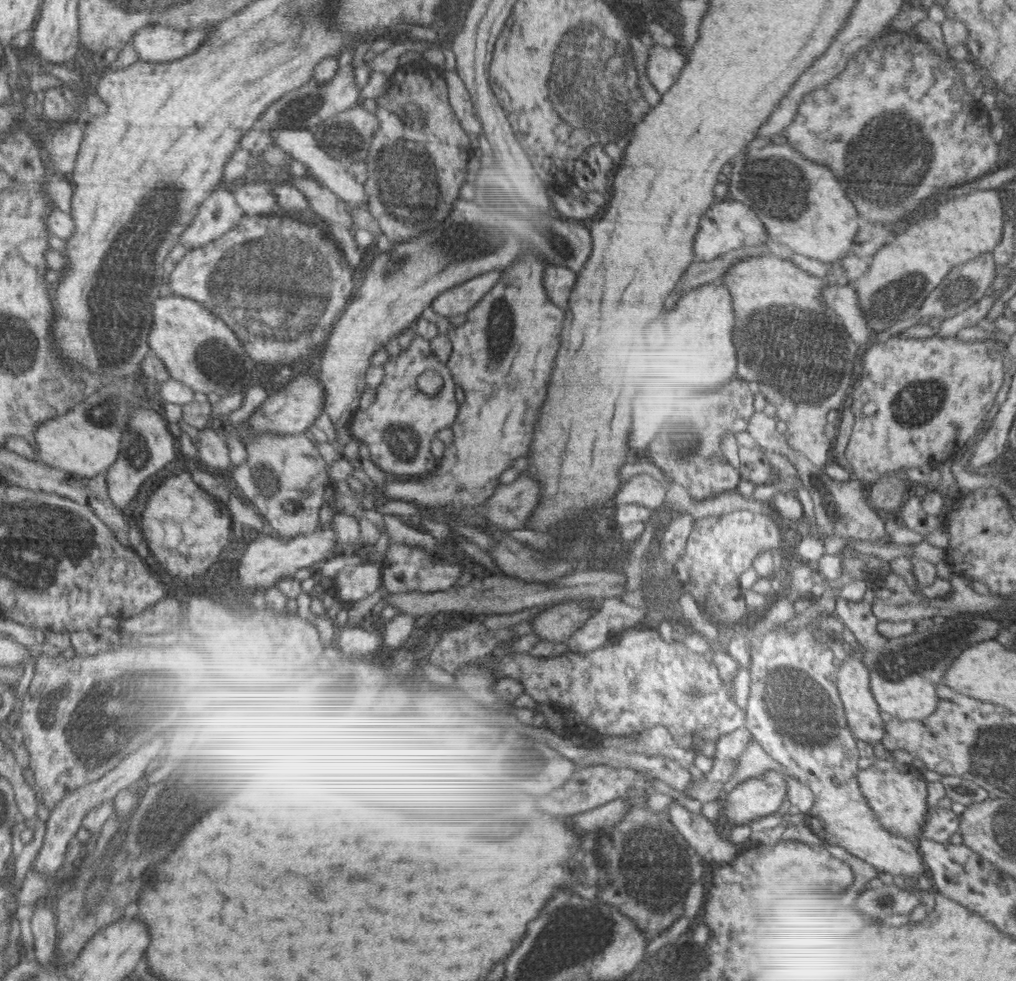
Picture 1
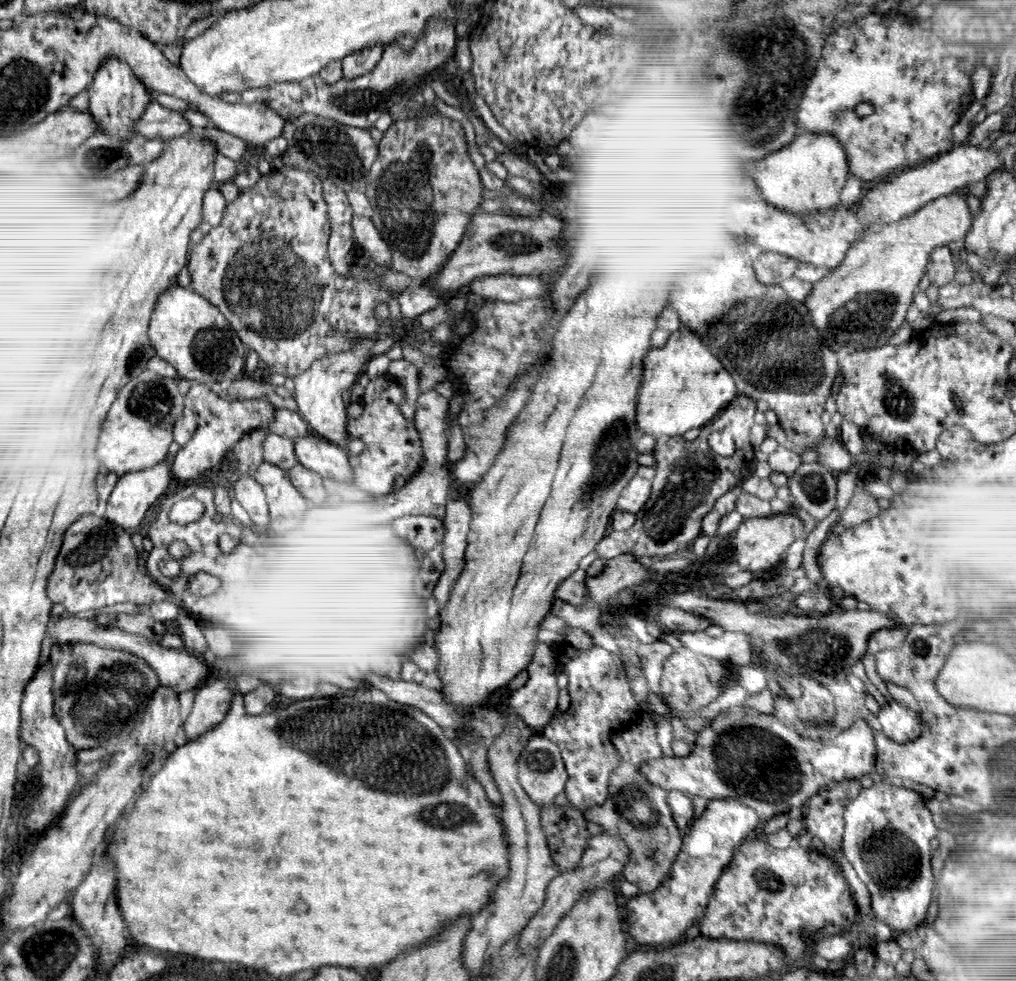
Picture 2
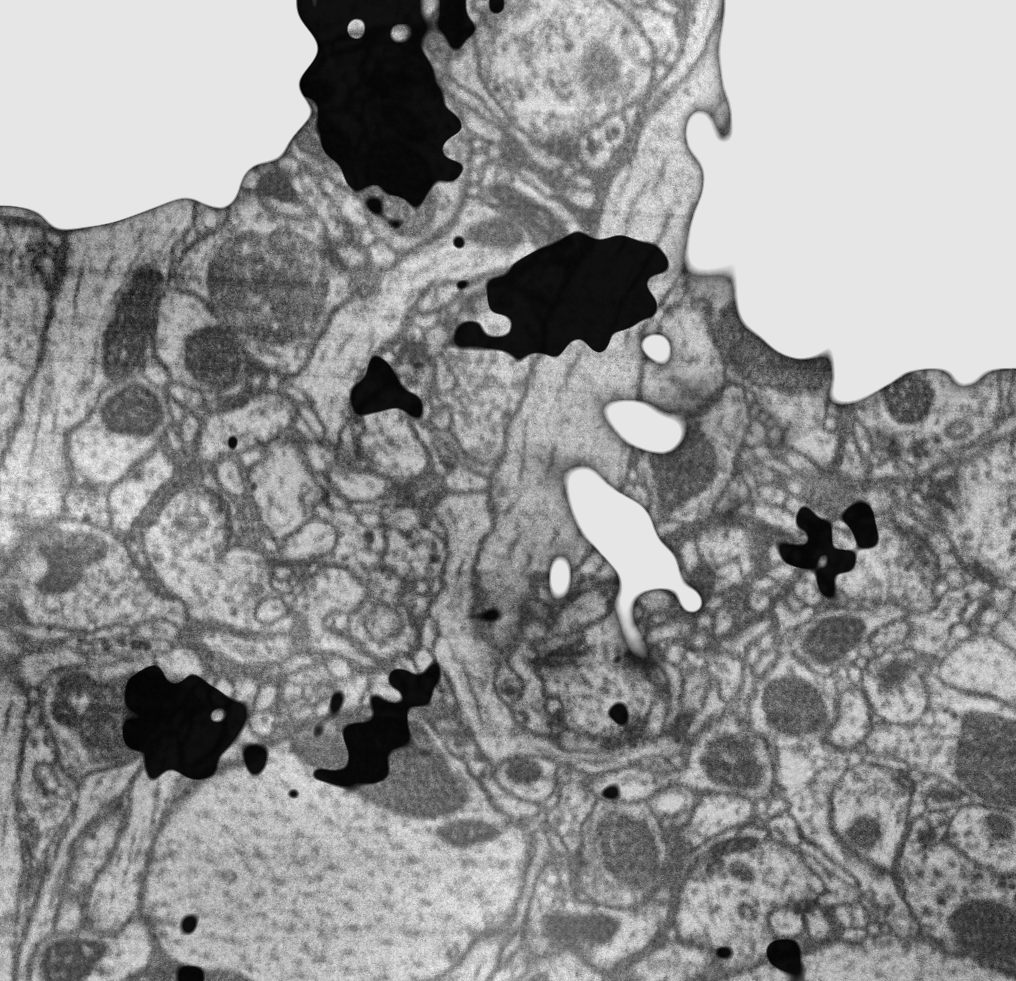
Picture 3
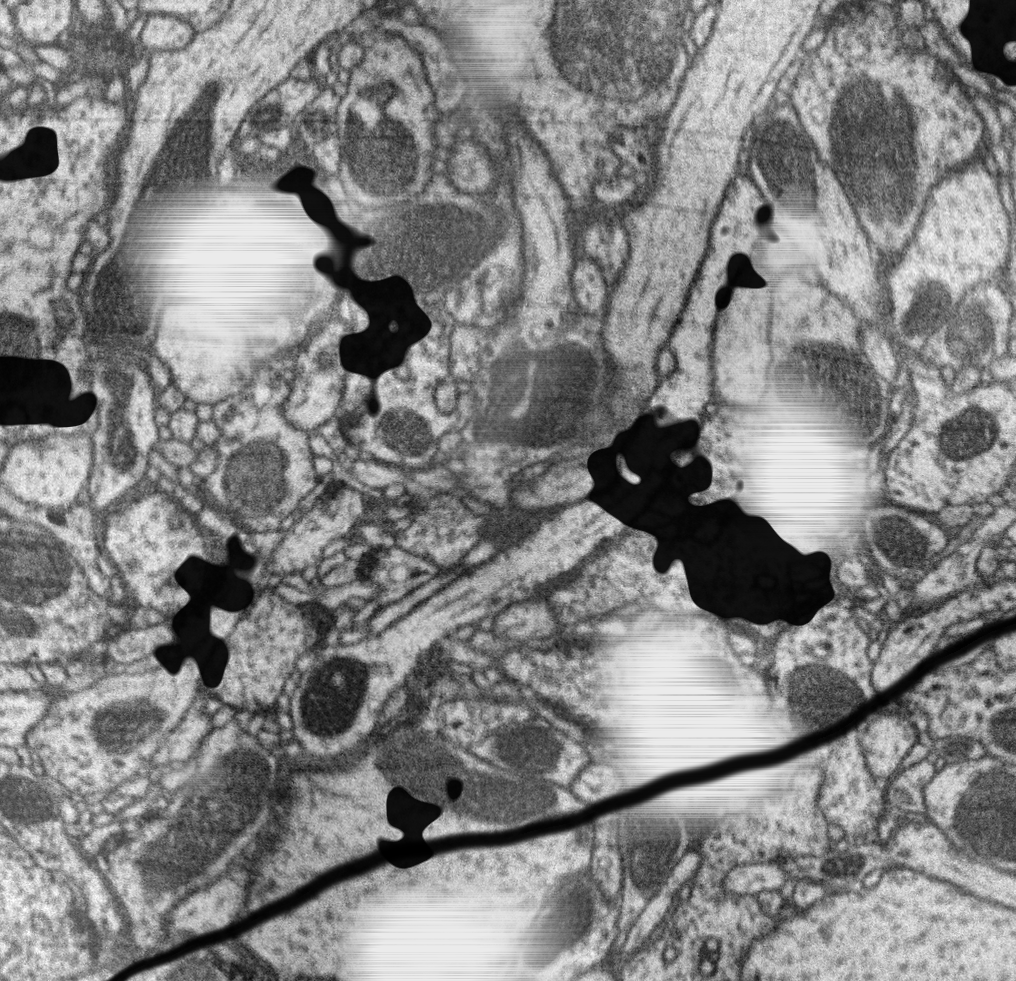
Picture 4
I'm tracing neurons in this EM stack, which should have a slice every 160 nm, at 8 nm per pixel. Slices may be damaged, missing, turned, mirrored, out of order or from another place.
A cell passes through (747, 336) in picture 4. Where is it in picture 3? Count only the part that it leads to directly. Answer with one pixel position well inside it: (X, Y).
(684, 371)

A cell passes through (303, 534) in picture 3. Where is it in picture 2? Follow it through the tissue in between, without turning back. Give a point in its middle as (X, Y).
(425, 495)

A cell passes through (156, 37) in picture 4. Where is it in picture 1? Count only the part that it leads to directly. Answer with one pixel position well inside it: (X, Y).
(158, 44)

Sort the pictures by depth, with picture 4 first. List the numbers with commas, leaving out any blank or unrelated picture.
4, 1, 3, 2

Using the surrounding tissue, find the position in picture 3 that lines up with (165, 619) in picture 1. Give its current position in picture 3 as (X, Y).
(161, 622)

